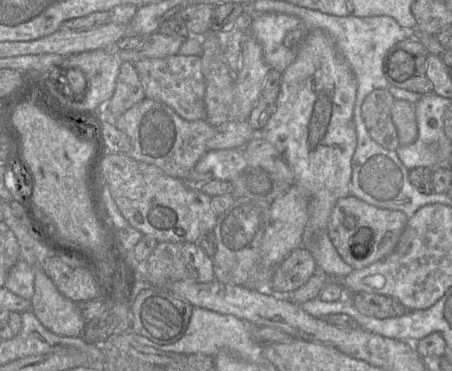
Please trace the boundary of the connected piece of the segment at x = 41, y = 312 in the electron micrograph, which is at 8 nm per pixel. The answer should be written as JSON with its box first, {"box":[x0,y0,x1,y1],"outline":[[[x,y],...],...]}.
{"box":[31,267,87,337],"outline":[[[32,267],[34,294],[31,311],[51,332],[69,337],[82,334],[87,322],[79,304],[65,297],[42,267]]]}

